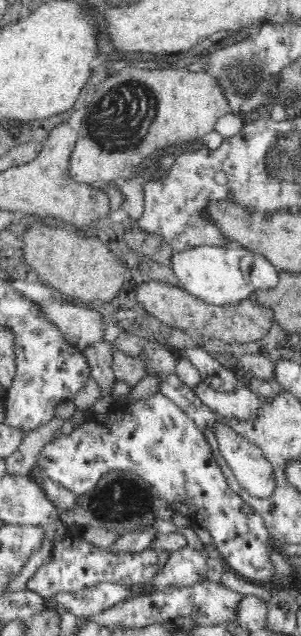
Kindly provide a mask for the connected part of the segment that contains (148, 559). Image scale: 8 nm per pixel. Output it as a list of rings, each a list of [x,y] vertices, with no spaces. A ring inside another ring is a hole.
[[[66,526],[62,538],[51,547],[47,560],[27,578],[27,585],[44,597],[50,598],[60,591],[76,593],[96,583],[143,583],[157,573],[159,557],[159,552],[153,548],[138,552],[115,552],[108,548],[98,548],[96,544],[86,540],[85,527]]]

